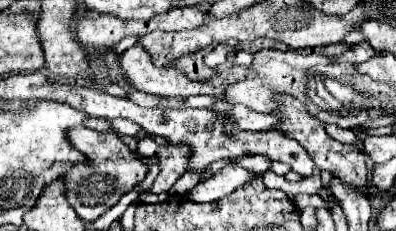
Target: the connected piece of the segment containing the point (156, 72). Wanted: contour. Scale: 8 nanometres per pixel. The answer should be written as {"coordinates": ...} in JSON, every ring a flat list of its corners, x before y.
{"coordinates":[[133,46,125,50,119,56,119,64,125,82,145,94,163,96,163,98,181,98,181,100,197,94,209,94,209,96,221,94,221,86,213,88,205,82,193,82,171,66,167,68,153,66,149,54,145,54,141,46]]}

